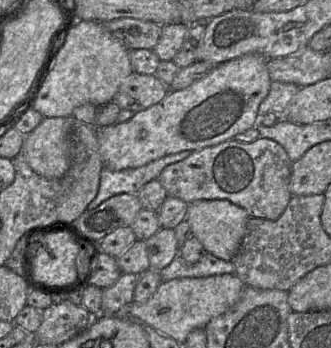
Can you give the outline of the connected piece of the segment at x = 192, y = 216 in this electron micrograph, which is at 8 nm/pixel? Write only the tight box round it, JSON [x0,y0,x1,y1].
[185,200,250,261]

